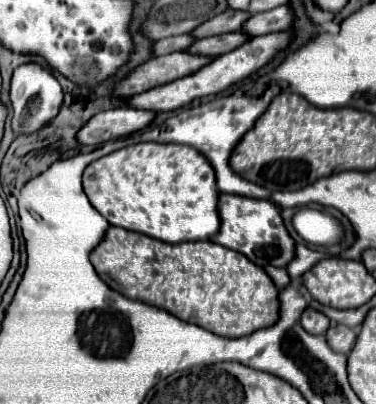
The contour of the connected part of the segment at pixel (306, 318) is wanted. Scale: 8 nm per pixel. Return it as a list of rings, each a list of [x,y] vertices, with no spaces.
[[[307,307],[301,315],[301,325],[311,335],[325,335],[325,331],[329,329],[329,319],[313,307]]]

